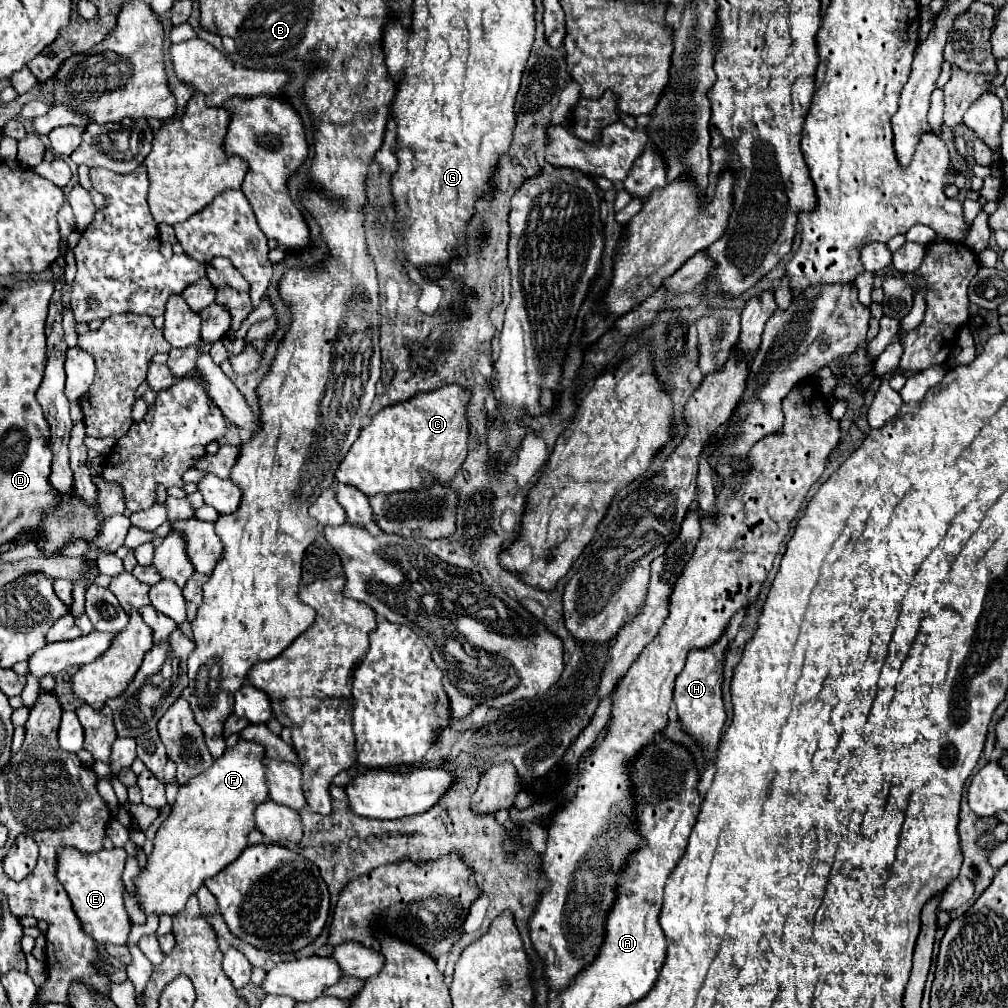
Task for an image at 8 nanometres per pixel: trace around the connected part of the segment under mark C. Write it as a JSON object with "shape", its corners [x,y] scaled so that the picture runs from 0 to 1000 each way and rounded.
{"shape":[[[445,381],[380,405],[358,425],[356,435],[332,468],[334,476],[352,482],[366,494],[378,488],[416,488],[416,484],[426,484],[432,478],[447,480],[463,452],[463,399],[465,391]]]}

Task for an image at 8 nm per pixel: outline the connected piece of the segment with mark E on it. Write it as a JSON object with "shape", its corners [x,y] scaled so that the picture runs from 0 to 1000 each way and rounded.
{"shape":[[[59,841],[57,845],[57,873],[63,877],[82,925],[98,937],[126,937],[130,915],[120,887],[124,851],[126,847],[122,841],[98,843],[94,847],[84,847],[76,841]]]}

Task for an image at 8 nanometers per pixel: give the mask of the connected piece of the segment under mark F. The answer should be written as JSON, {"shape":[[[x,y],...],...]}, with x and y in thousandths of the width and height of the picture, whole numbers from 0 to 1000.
{"shape":[[[237,734],[199,770],[178,780],[174,800],[154,829],[152,845],[134,871],[134,891],[142,907],[176,909],[201,873],[211,871],[229,857],[245,839],[245,827],[253,821],[251,806],[265,794],[261,742]]]}

